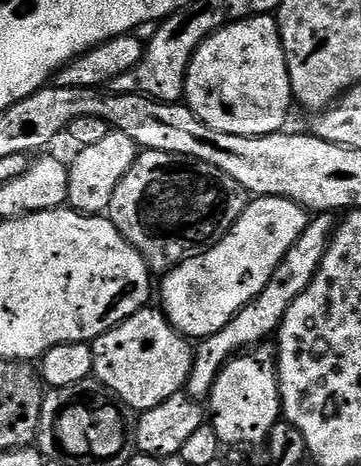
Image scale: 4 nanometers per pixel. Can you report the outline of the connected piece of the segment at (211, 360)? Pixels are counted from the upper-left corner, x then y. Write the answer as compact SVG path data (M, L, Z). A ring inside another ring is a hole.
M319 212L308 221L307 227L301 232L298 239L296 239L292 248L283 257L282 263L274 272L274 276L270 278L270 282L264 289L253 299L243 310L235 315L235 319L228 324L221 332L215 333L213 336L202 339L197 346L197 353L193 358L193 365L191 367L191 375L187 378L186 389L189 395L197 400L206 399L211 389L215 384L216 376L219 375L223 367L234 357L238 352L246 351L247 349L256 347L262 342L262 338L267 338L276 333L279 329L279 321L282 320L284 312L289 308L289 304L297 298L301 292L305 292L307 285L313 280L313 276L317 272L317 268L323 259L323 253L327 250L327 243L331 240L333 233L333 221L331 222L332 215L327 212Z

